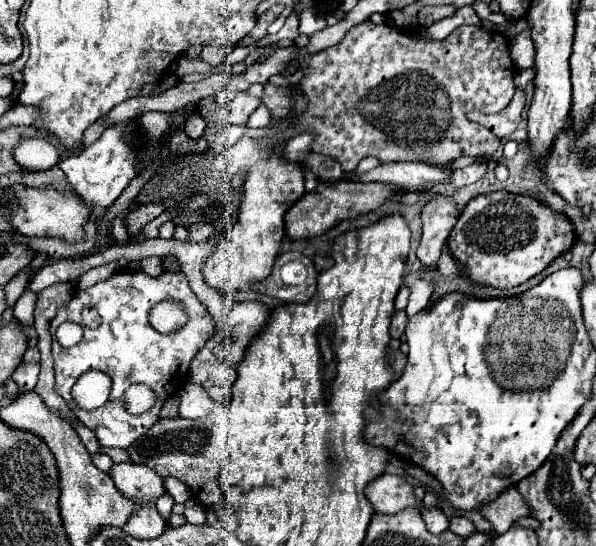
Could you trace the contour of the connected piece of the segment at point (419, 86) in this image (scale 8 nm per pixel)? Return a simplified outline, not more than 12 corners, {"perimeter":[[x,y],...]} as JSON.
{"perimeter":[[371,21],[305,55],[297,131],[447,167],[501,139],[509,41]]}

